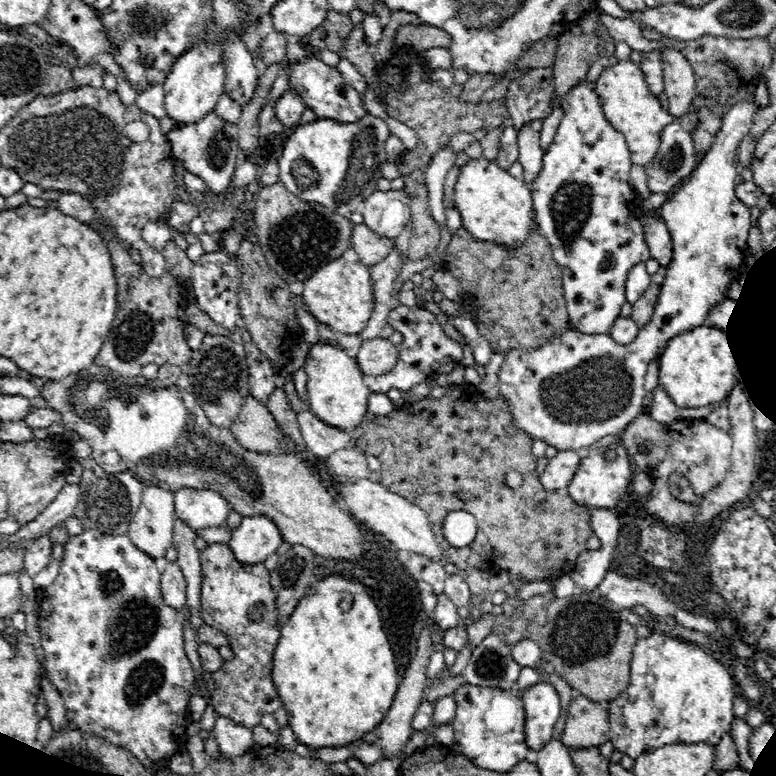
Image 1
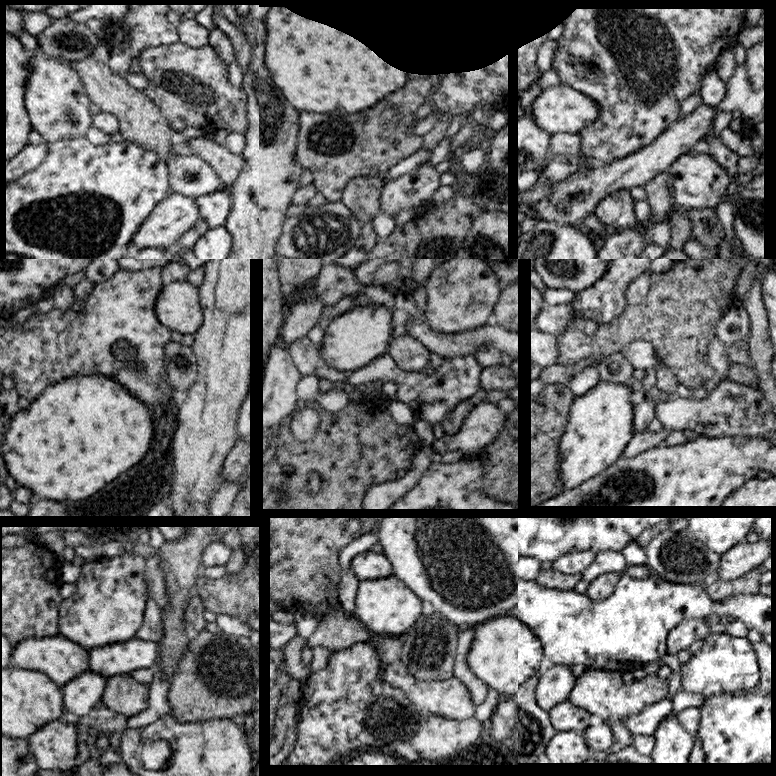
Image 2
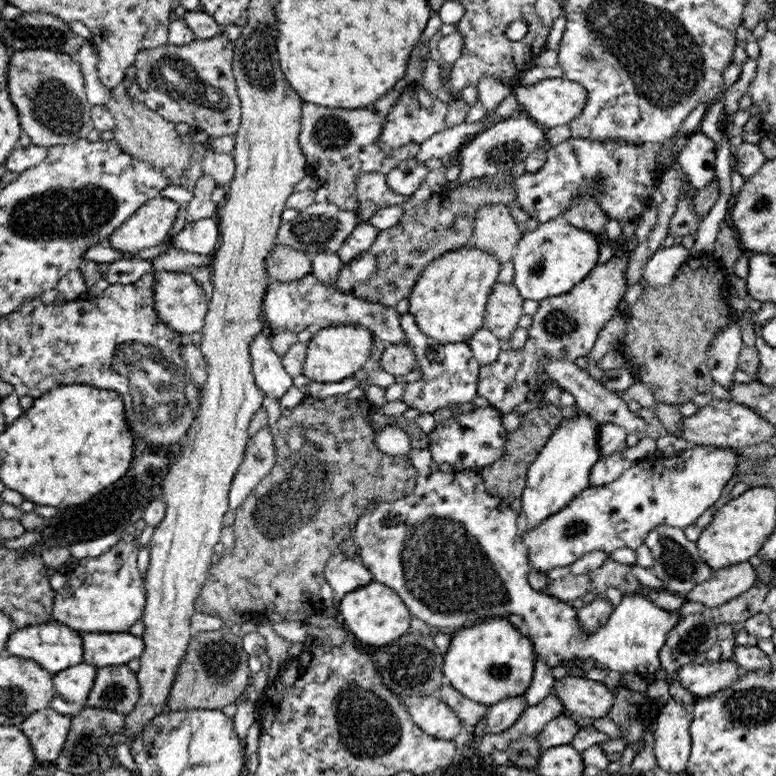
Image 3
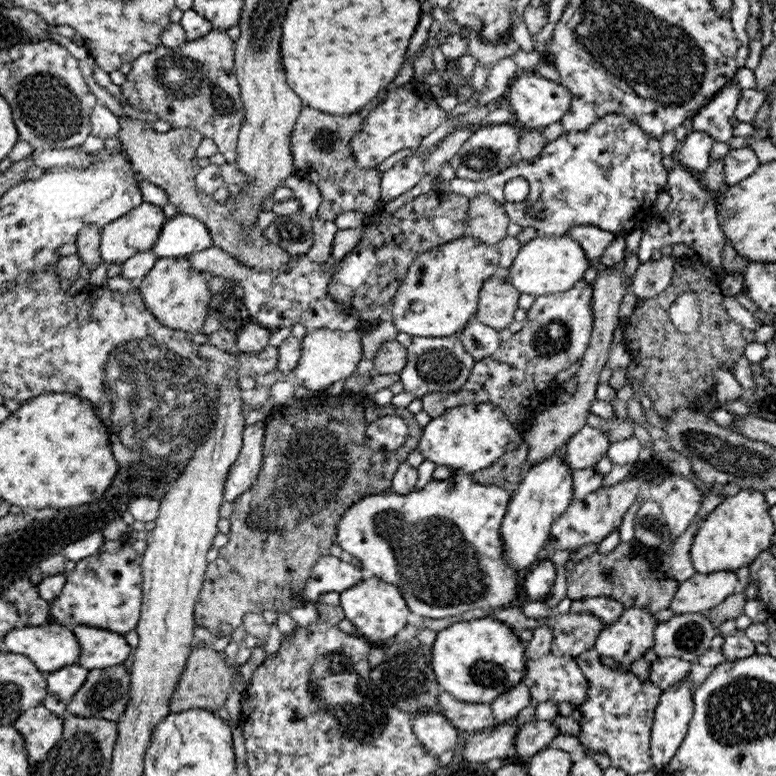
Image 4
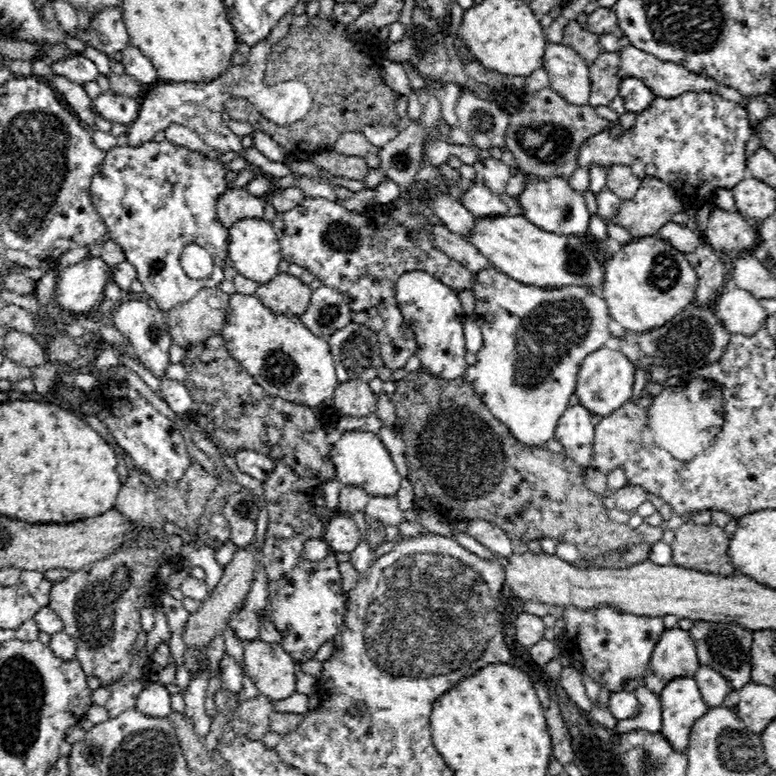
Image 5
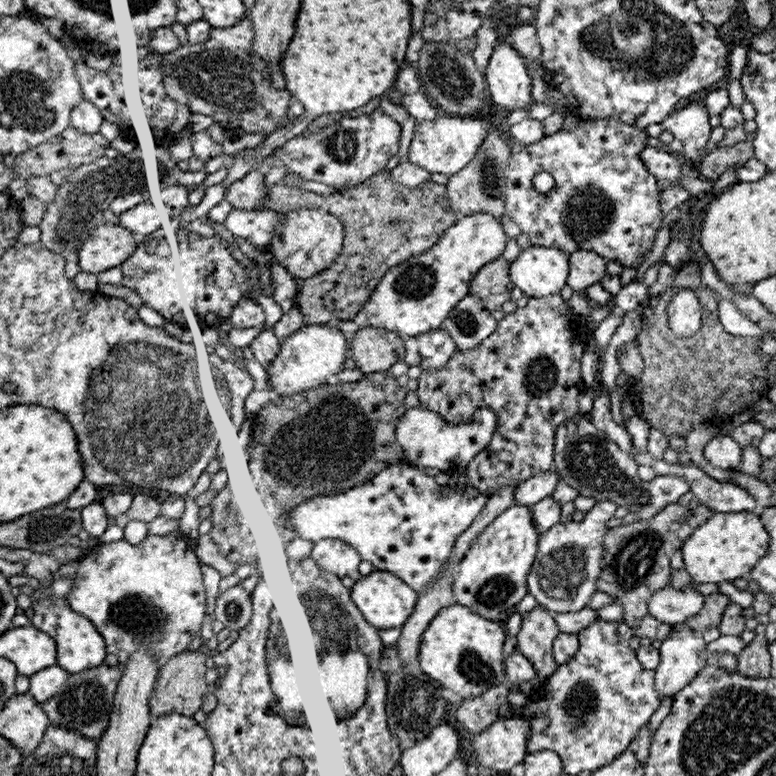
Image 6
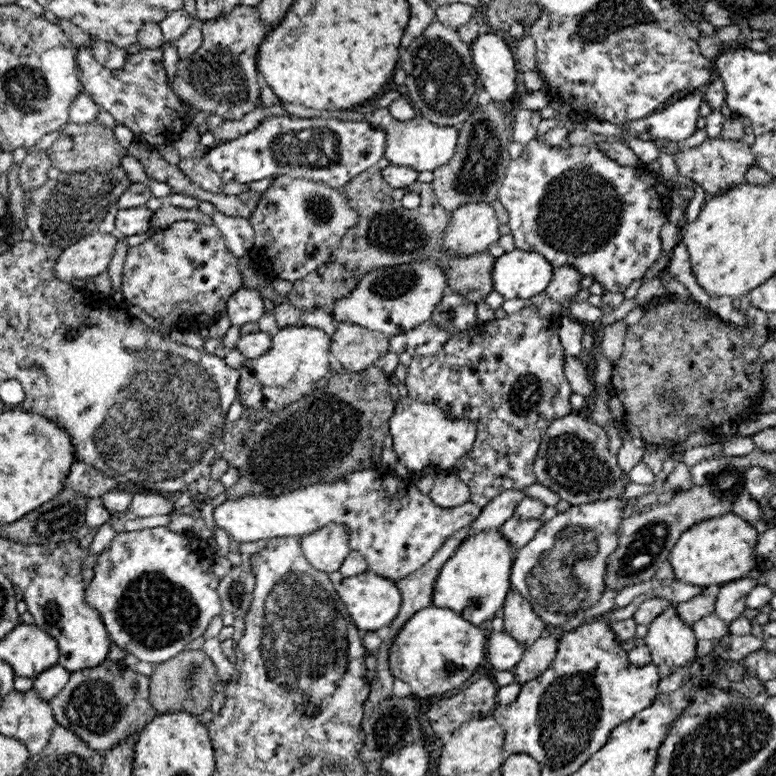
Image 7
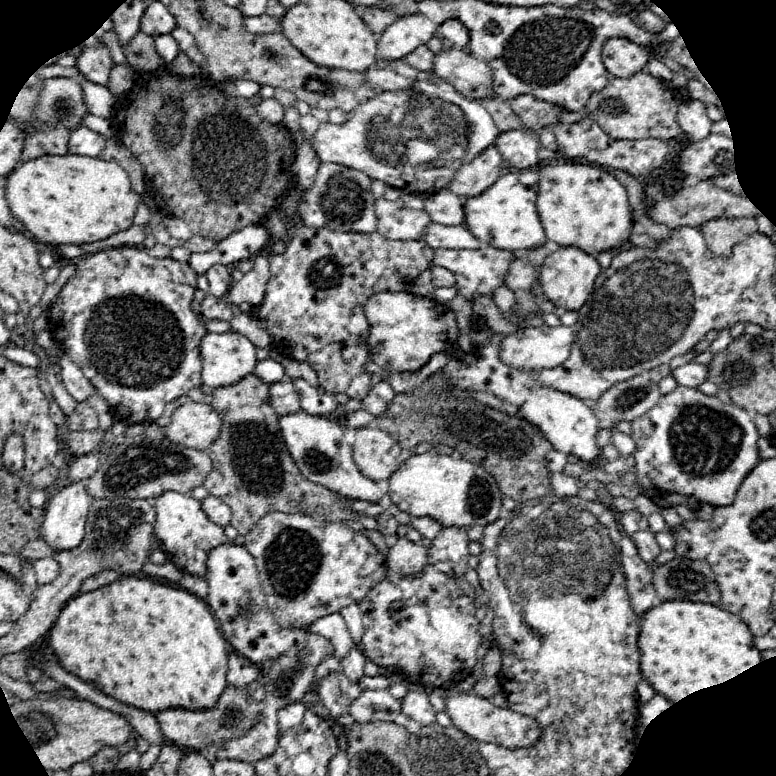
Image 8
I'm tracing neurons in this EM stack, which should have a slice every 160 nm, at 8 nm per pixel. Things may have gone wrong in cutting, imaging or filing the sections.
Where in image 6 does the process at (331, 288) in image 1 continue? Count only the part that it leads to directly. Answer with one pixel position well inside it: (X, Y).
(415, 297)

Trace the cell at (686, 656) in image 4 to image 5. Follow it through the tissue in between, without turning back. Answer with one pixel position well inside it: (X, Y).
(605, 85)

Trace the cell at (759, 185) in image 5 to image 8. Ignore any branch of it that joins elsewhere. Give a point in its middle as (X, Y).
(622, 57)

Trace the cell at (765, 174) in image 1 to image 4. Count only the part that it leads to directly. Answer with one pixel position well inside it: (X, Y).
(669, 672)

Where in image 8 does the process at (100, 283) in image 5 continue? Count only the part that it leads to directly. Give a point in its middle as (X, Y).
(62, 526)

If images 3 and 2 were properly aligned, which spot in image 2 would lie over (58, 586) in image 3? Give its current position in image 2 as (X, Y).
(59, 595)

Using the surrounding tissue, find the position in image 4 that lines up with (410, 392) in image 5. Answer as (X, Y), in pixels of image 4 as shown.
(382, 410)

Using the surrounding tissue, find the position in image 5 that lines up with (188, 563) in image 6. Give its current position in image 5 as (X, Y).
(579, 561)

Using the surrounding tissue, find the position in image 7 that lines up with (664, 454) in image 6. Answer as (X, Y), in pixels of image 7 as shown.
(658, 455)

